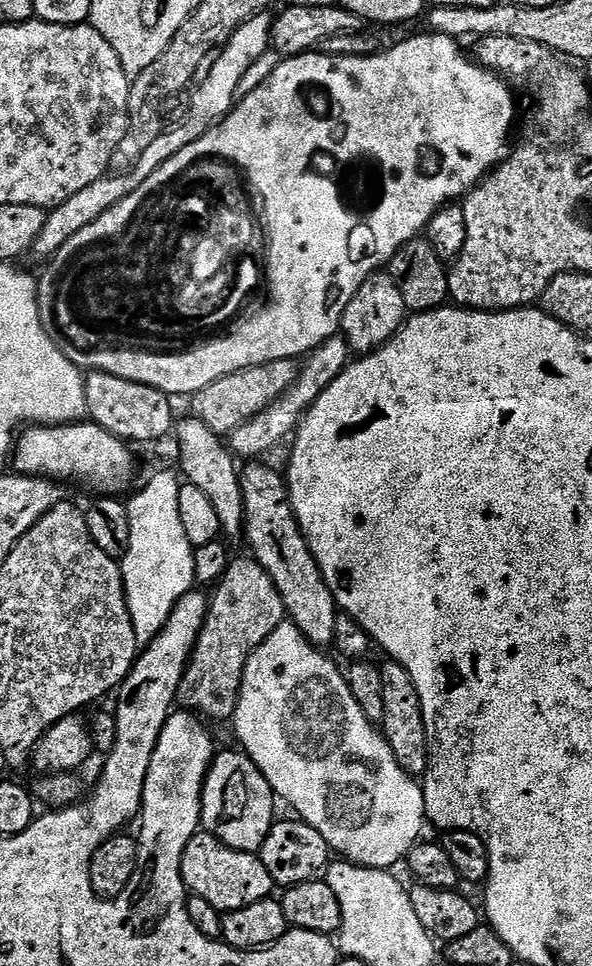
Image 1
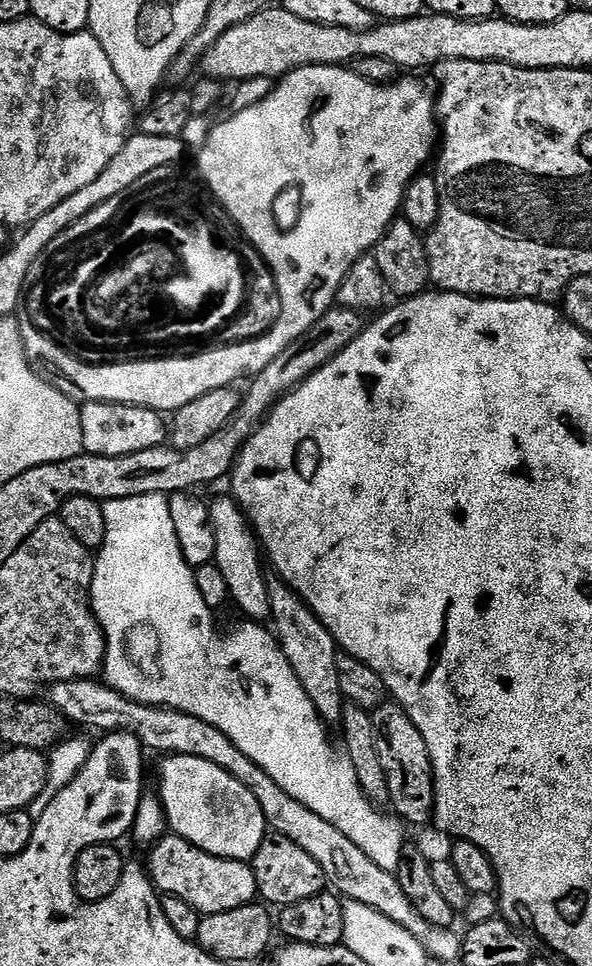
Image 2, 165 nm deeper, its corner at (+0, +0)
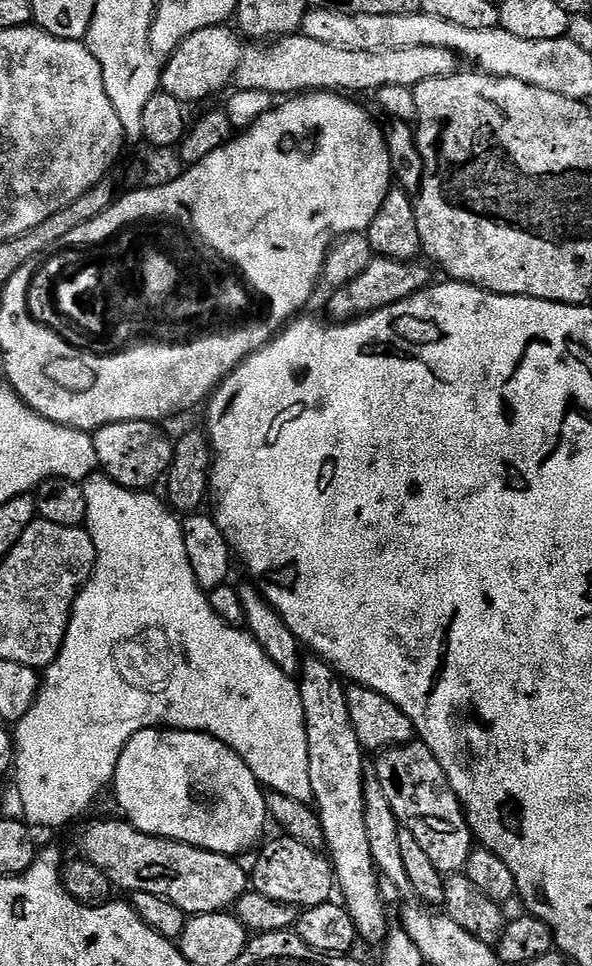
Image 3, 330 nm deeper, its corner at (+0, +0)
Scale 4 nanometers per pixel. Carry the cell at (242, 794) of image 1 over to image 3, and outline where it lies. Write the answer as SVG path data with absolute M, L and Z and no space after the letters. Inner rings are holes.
M147 728L134 734L118 758L115 788L116 804L124 811L121 812L123 819L140 832L164 836L167 840L177 840L223 856L236 858L241 855L239 852L251 853L261 843L260 835L264 827L270 824L270 804L266 796L264 800L265 789L250 766L246 766L233 748L228 748L205 732Z

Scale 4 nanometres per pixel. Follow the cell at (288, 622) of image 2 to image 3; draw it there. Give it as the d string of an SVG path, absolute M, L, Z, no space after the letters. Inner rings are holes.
M310 656L301 665L300 697L302 698L304 721L307 728L307 754L308 754L308 786L312 795L317 816L320 817L320 825L323 828L325 849L333 865L334 878L340 893L342 903L348 909L350 918L354 918L356 935L361 941L368 944L383 945L390 931L388 924L388 912L384 909L384 896L380 893L382 885L379 873L375 869L373 854L370 852L370 842L367 841L365 822L364 800L364 751L358 742L358 736L354 731L353 722L350 720L349 703L346 702L346 688L327 661L317 656Z

